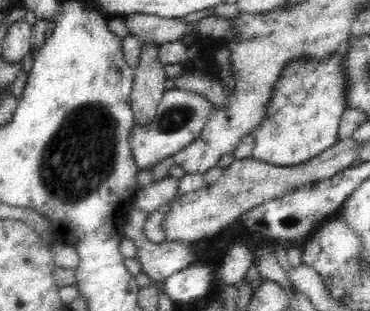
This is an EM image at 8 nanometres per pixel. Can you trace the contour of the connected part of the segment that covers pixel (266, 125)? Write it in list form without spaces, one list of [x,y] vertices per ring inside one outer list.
[[[348,39],[348,41],[346,41],[346,43],[344,43],[344,44],[342,44],[342,45],[341,45],[341,46],[340,46],[340,47],[339,47],[339,48],[338,48],[338,49],[337,49],[337,50],[336,50],[336,51],[335,51],[335,52],[334,52],[334,53],[333,53],[333,54],[332,54],[332,55],[329,55],[329,56],[328,56],[328,57],[327,57],[327,58],[326,58],[326,59],[323,59],[323,60],[316,60],[316,59],[314,59],[314,58],[304,58],[304,59],[303,59],[303,60],[302,60],[302,61],[298,61],[298,60],[294,60],[294,61],[293,61],[293,62],[290,62],[290,63],[285,63],[285,68],[282,68],[282,69],[281,69],[281,72],[280,72],[280,75],[279,75],[279,76],[278,76],[278,79],[277,79],[277,80],[276,80],[276,83],[275,83],[275,84],[274,84],[274,85],[273,85],[273,90],[272,90],[272,95],[271,95],[271,96],[270,96],[270,99],[269,99],[269,100],[268,100],[268,103],[267,103],[267,106],[266,106],[266,111],[265,111],[265,114],[264,114],[264,117],[263,117],[263,120],[262,120],[262,121],[261,121],[261,122],[260,122],[260,125],[259,125],[259,127],[258,127],[258,128],[256,128],[256,129],[255,129],[255,131],[254,131],[254,132],[255,132],[255,137],[254,137],[254,151],[252,151],[252,157],[254,157],[254,158],[256,158],[256,159],[258,159],[258,160],[260,160],[260,161],[263,161],[263,162],[266,162],[266,163],[269,163],[269,164],[274,164],[274,165],[278,165],[278,166],[282,166],[282,167],[290,167],[290,166],[293,166],[293,165],[300,165],[300,164],[301,164],[301,163],[306,163],[306,161],[310,161],[310,160],[311,160],[311,159],[312,159],[312,158],[313,158],[313,157],[316,157],[316,156],[317,156],[317,155],[320,155],[320,154],[321,154],[321,153],[322,153],[322,152],[323,152],[323,151],[326,151],[326,149],[328,149],[328,148],[329,148],[329,147],[332,147],[332,146],[333,146],[333,145],[334,145],[334,144],[335,144],[335,143],[336,143],[336,142],[337,142],[337,141],[338,141],[338,140],[339,140],[339,139],[338,139],[338,131],[339,131],[339,123],[340,123],[340,117],[342,117],[342,113],[344,113],[344,111],[346,111],[346,108],[347,108],[347,107],[346,107],[346,91],[348,91],[348,78],[346,78],[346,74],[344,74],[344,55],[346,55],[346,47],[347,47],[347,43],[348,43],[348,42],[349,42],[349,39]]]

